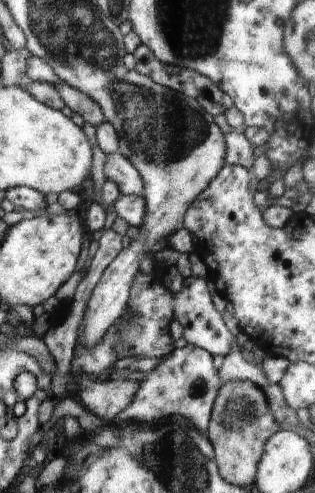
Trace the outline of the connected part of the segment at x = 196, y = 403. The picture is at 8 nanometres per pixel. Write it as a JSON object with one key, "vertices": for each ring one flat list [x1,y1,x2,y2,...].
{"vertices":[[188,343,184,348,175,349,145,380,139,382,133,402,116,416,112,424,117,428,128,421,149,424,163,417,184,416,192,421,200,433,206,434,214,402,222,386,219,373,214,368,213,357,206,350]]}

